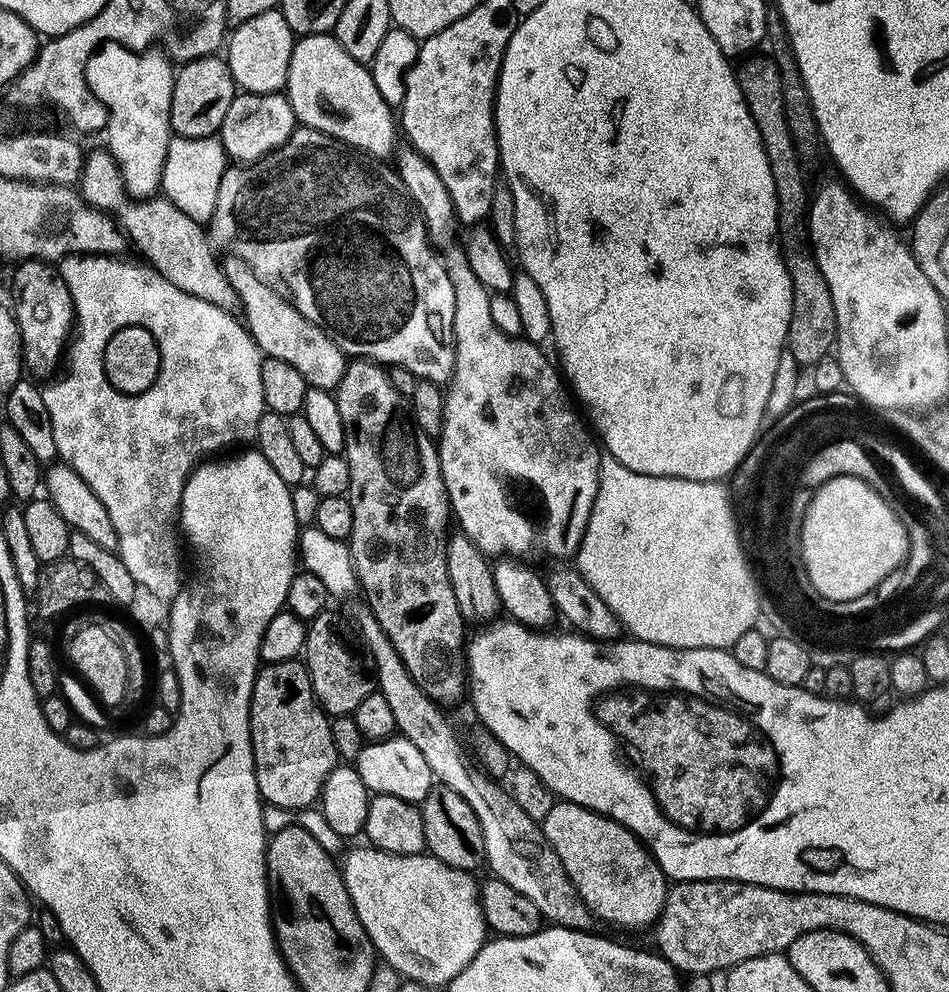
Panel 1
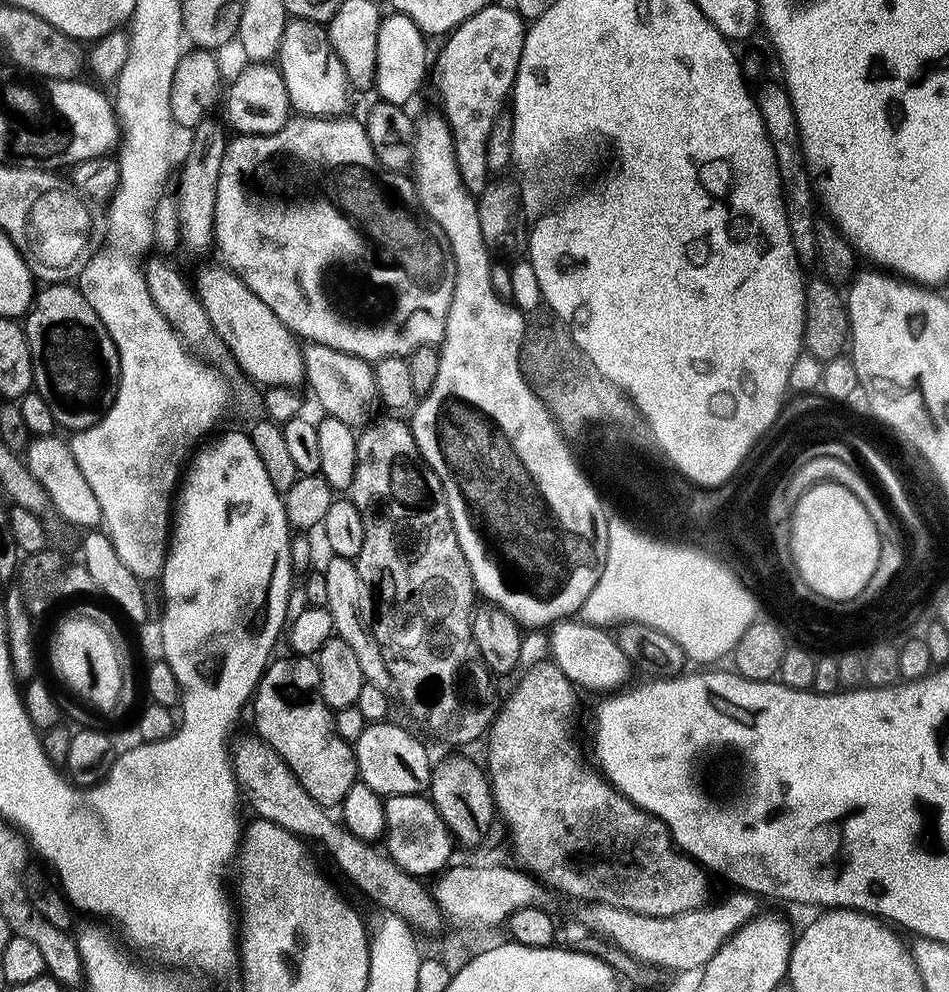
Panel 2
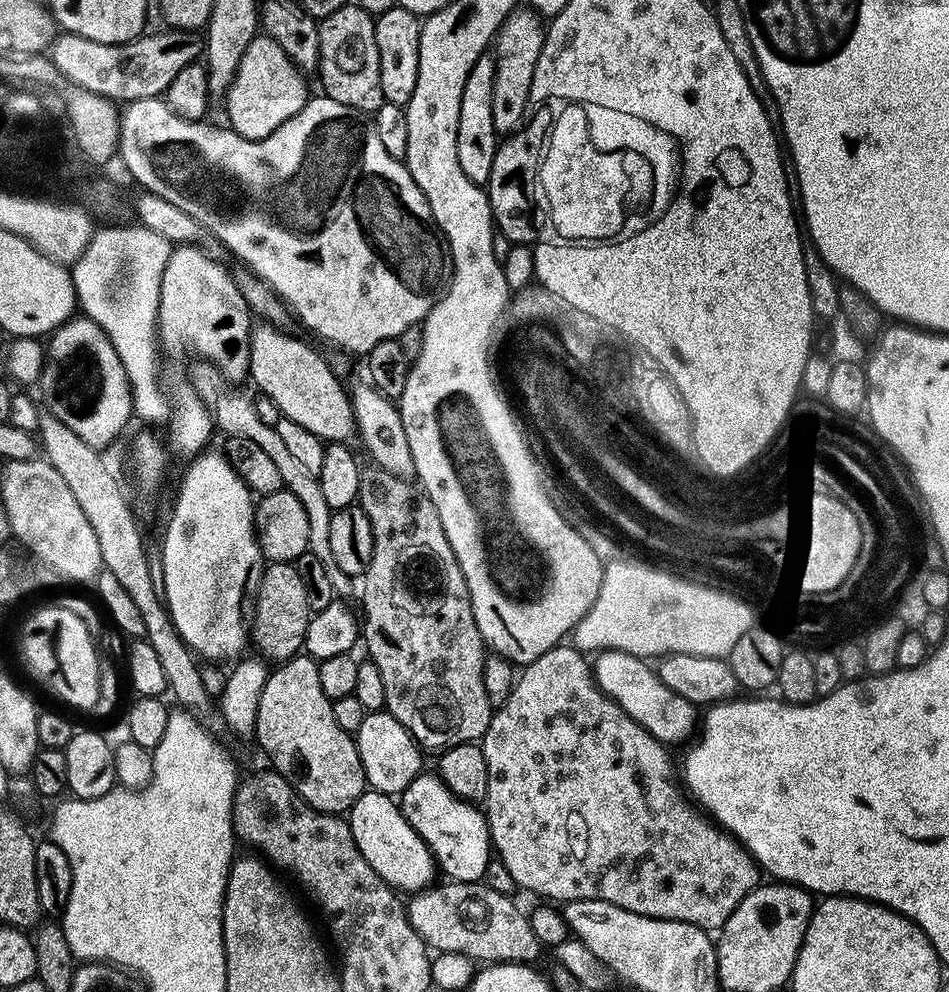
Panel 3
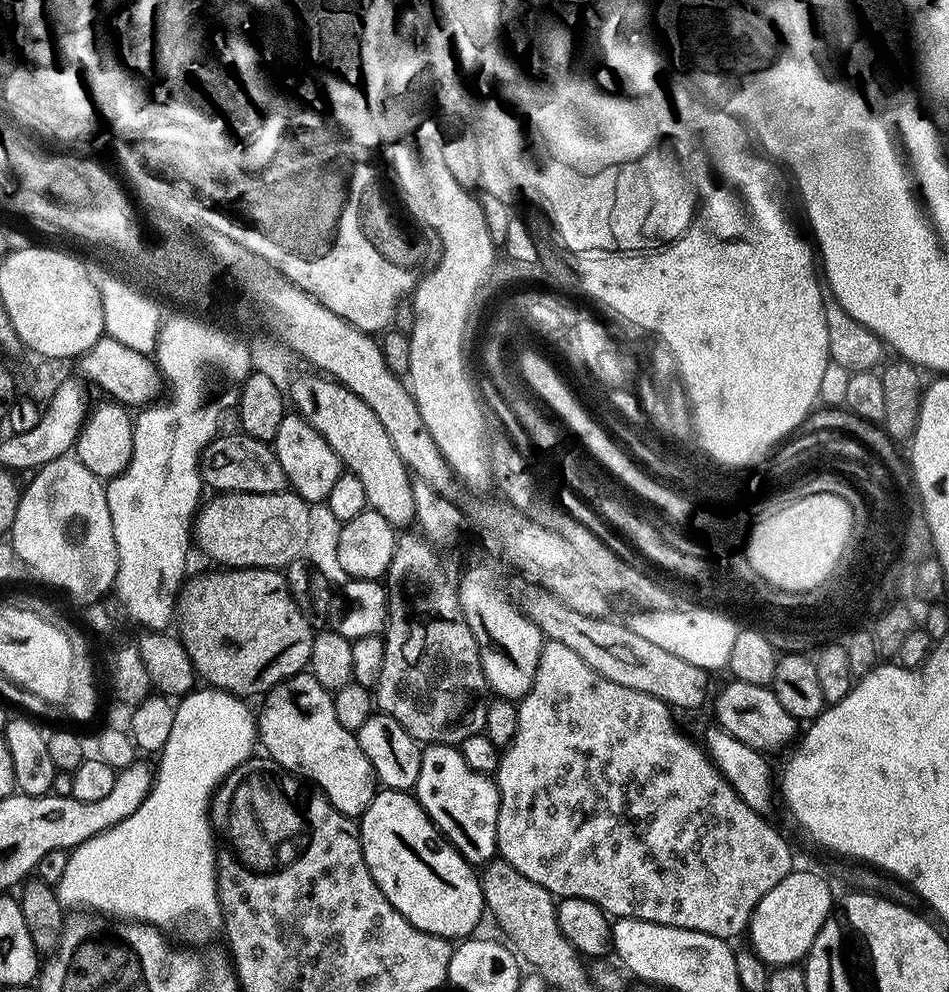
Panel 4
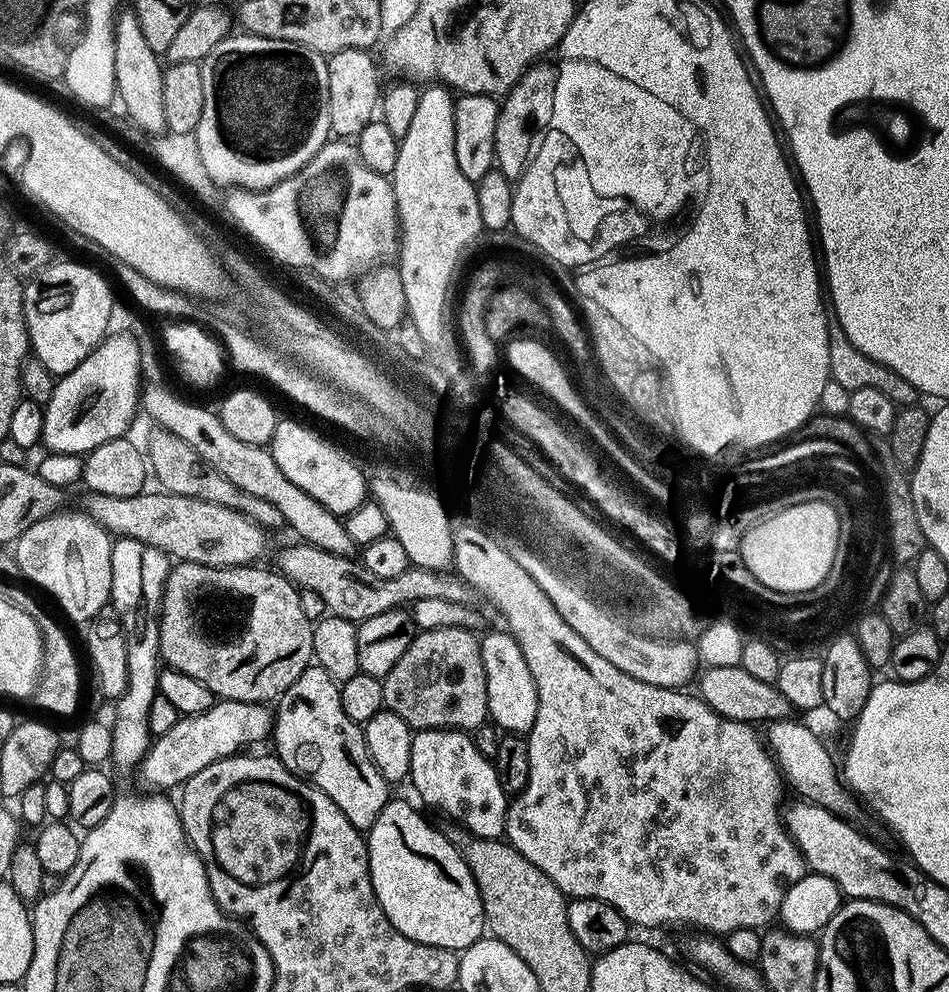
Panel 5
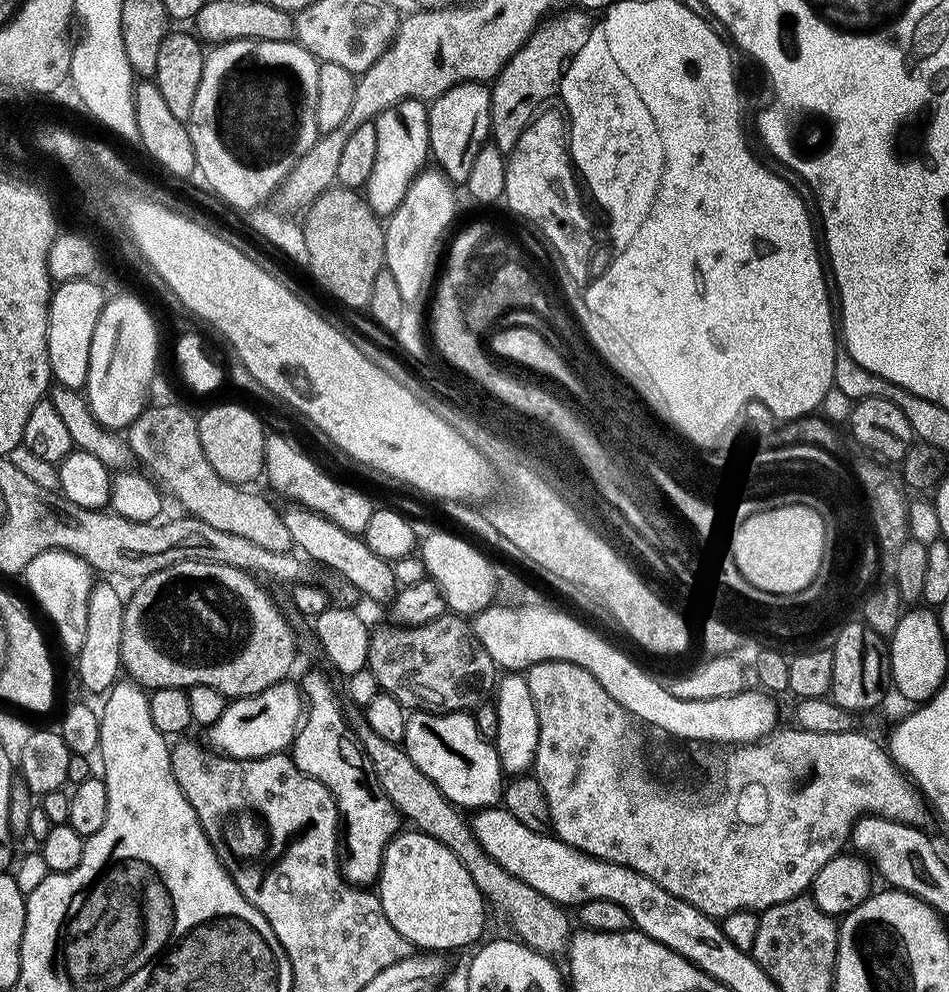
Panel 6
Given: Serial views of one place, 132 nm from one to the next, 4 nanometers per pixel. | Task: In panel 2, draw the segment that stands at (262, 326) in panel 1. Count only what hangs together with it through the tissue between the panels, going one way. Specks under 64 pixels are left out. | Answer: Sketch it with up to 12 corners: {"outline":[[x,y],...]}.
{"outline":[[311,342],[306,388],[353,426],[376,400],[372,364]]}

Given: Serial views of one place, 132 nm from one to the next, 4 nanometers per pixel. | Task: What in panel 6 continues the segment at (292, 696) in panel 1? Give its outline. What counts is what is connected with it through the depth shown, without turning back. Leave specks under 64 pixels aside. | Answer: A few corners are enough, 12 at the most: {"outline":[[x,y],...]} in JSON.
{"outline":[[298,680],[290,755],[336,799],[345,877],[379,877],[402,817],[328,689]]}

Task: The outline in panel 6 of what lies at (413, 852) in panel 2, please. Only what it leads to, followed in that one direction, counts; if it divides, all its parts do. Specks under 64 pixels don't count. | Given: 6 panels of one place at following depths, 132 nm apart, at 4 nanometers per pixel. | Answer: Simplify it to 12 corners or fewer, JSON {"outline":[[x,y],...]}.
{"outline":[[468,712],[408,716],[410,762],[460,810],[502,796],[495,743]]}

